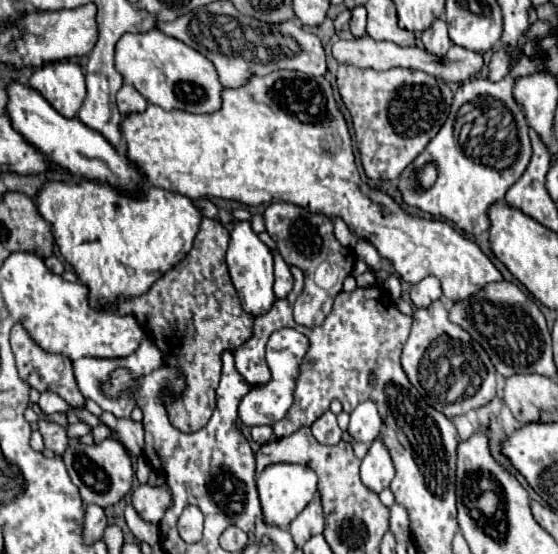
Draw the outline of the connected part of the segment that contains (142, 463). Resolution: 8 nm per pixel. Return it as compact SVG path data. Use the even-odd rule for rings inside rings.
M141 454L141 456L136 460L135 476L137 476L137 480L139 480L141 484L145 484L147 478L149 478L149 474L151 474L151 466L149 466L147 458Z

